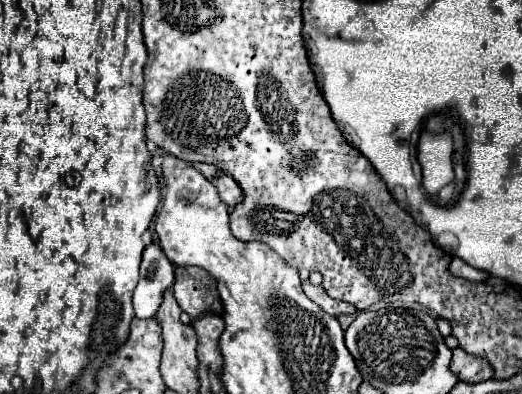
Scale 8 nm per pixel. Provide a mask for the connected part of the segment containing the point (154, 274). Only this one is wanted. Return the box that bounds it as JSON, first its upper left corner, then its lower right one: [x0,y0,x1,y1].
[134,243,176,319]

